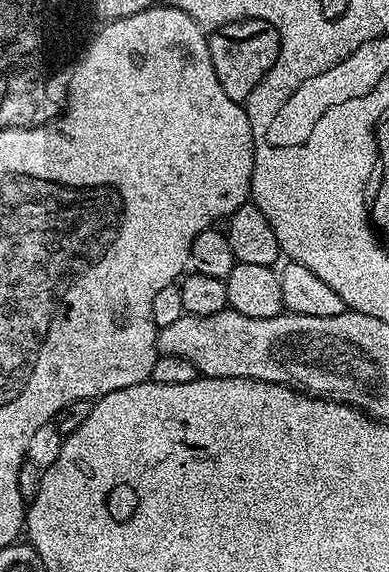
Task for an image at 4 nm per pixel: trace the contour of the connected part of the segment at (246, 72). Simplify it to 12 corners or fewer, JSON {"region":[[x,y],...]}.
{"region":[[258,18],[208,35],[211,65],[231,100],[245,103],[281,51]]}

